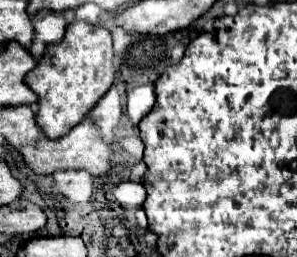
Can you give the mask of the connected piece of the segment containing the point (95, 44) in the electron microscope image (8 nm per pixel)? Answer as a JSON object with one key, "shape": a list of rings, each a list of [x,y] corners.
{"shape":[[[73,21],[67,25],[65,37],[59,43],[47,47],[43,59],[27,75],[25,83],[37,93],[37,123],[47,137],[57,139],[79,125],[87,113],[97,105],[97,101],[109,91],[115,81],[113,65],[113,41],[105,27]]]}

